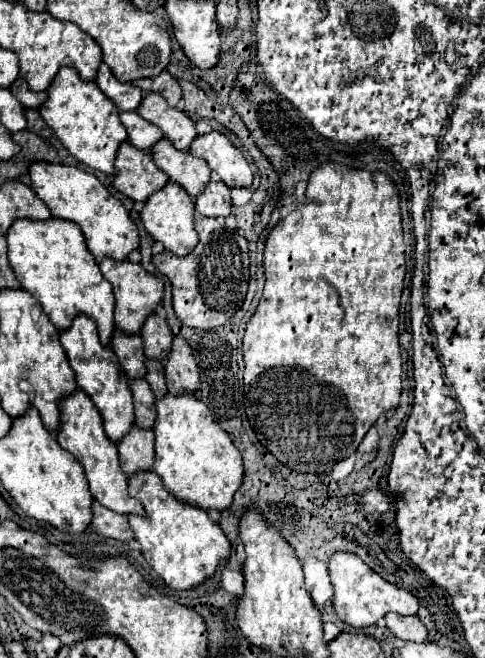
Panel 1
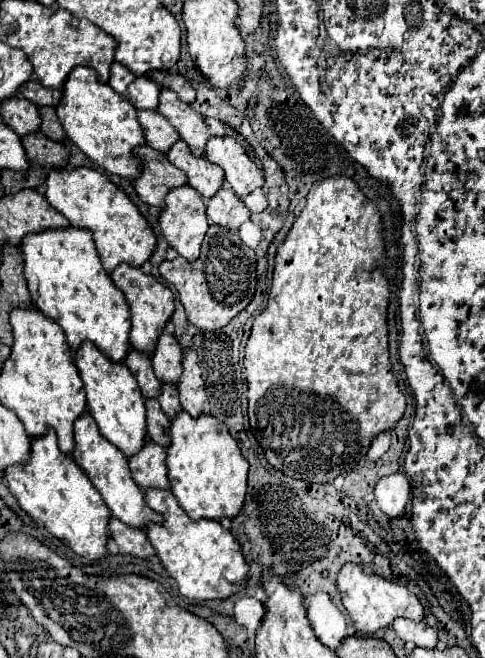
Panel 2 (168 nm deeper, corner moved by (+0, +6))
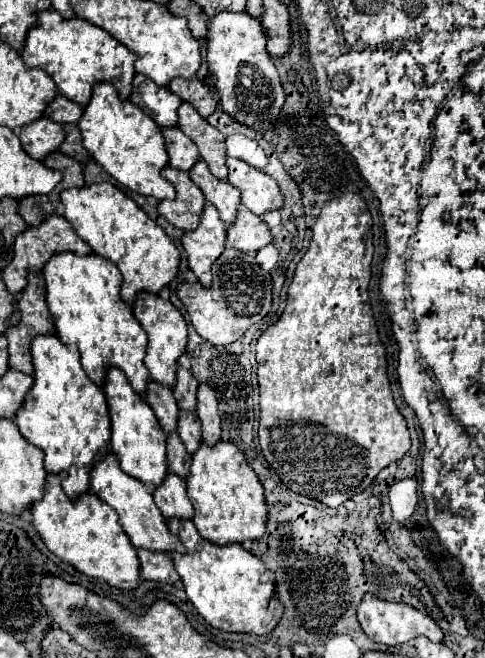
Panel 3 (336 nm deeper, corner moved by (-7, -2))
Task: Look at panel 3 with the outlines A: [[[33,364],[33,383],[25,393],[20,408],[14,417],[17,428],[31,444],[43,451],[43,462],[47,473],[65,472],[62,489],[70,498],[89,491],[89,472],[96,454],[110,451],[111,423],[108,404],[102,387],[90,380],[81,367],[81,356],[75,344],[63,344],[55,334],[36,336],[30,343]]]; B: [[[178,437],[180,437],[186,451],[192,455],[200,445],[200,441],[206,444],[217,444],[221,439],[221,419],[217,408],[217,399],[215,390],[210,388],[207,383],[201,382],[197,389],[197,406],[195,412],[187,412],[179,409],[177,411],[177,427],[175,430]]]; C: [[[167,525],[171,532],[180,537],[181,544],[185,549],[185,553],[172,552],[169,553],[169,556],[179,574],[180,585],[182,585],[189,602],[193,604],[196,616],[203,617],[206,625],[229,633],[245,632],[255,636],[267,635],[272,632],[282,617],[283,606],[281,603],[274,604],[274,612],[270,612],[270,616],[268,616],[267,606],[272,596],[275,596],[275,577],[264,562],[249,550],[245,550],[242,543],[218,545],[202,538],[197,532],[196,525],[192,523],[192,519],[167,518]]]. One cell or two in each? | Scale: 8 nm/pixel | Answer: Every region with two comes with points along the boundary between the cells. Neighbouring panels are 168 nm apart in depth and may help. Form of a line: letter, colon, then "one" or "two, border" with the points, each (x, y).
A: one
B: two, border (195, 410), (200, 423), (202, 440)
C: one

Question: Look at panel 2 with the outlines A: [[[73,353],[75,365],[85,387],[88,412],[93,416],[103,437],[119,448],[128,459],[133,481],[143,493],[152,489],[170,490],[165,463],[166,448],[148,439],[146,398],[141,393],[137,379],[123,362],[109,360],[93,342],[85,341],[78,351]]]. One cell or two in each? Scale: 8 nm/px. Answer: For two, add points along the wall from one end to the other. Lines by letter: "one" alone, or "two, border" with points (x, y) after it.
A: two, border (148, 439), (138, 449), (127, 458)

